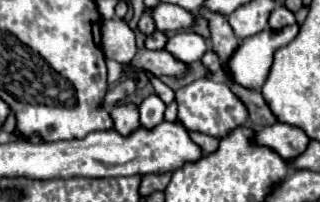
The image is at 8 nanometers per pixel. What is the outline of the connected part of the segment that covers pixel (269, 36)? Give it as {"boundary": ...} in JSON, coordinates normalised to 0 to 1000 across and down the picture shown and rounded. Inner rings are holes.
{"boundary":[[[909,119],[884,149],[828,139],[797,178],[759,188],[697,327],[703,396],[716,386],[772,446],[816,446],[822,406],[834,396],[859,248],[897,228],[934,168],[934,139],[934,119]]]}

